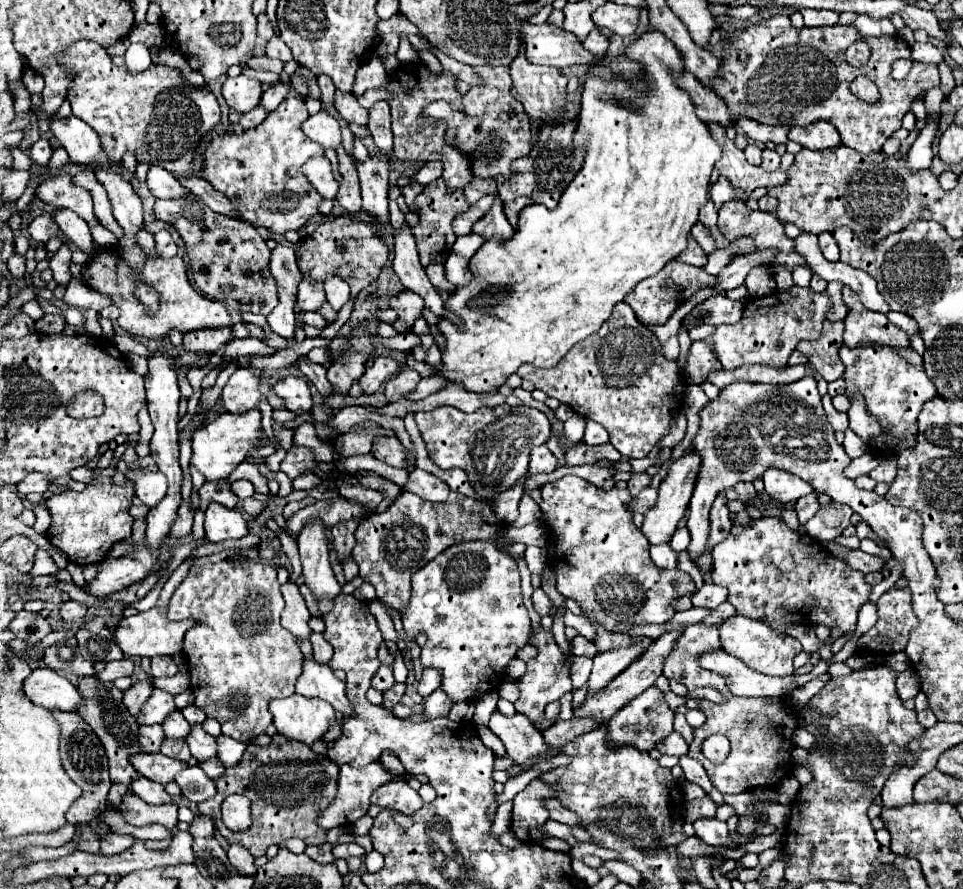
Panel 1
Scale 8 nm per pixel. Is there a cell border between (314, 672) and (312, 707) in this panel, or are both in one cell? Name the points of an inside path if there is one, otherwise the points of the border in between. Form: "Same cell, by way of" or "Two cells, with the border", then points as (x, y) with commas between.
Two cells, with the border (295, 693), (307, 698), (320, 698), (328, 702), (333, 706), (338, 715)

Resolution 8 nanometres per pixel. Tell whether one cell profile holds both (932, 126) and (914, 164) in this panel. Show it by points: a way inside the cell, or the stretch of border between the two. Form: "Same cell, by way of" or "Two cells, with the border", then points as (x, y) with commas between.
Same cell, by way of (919, 145)

